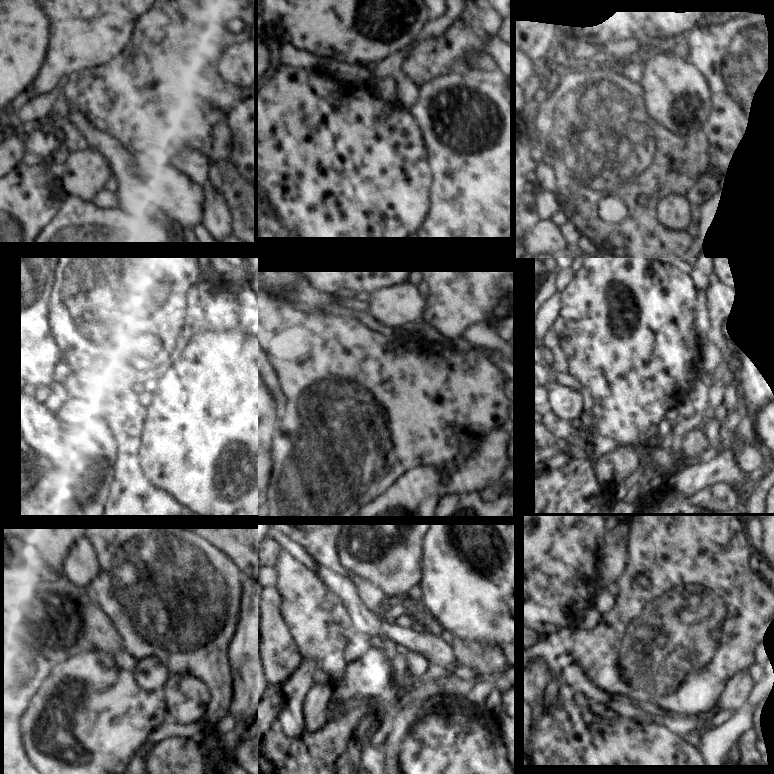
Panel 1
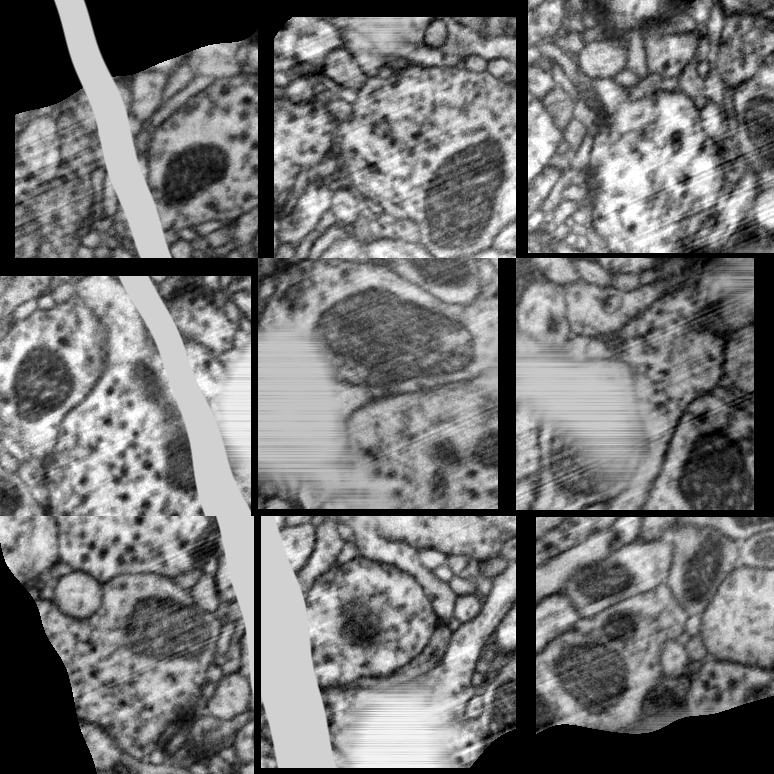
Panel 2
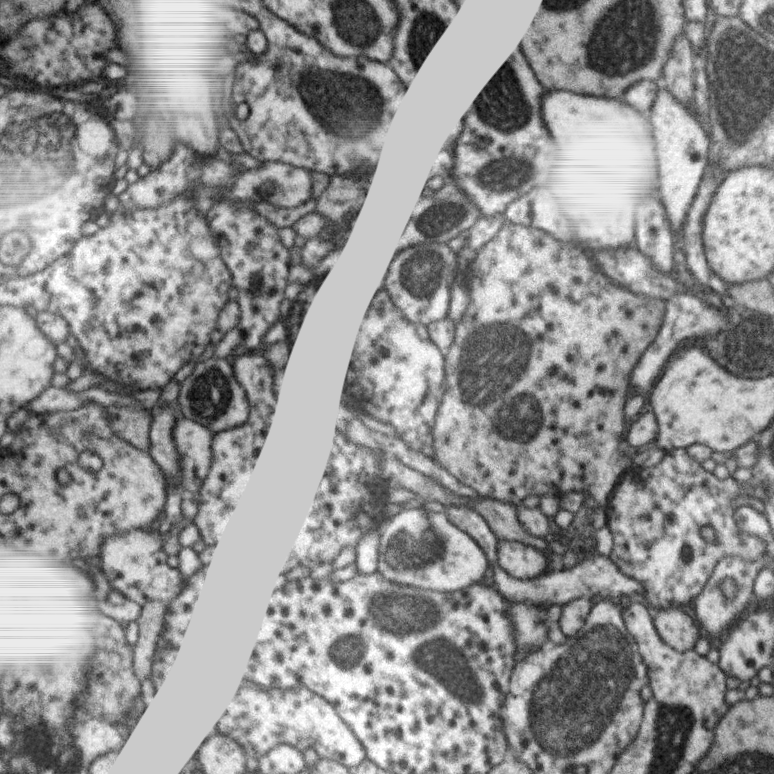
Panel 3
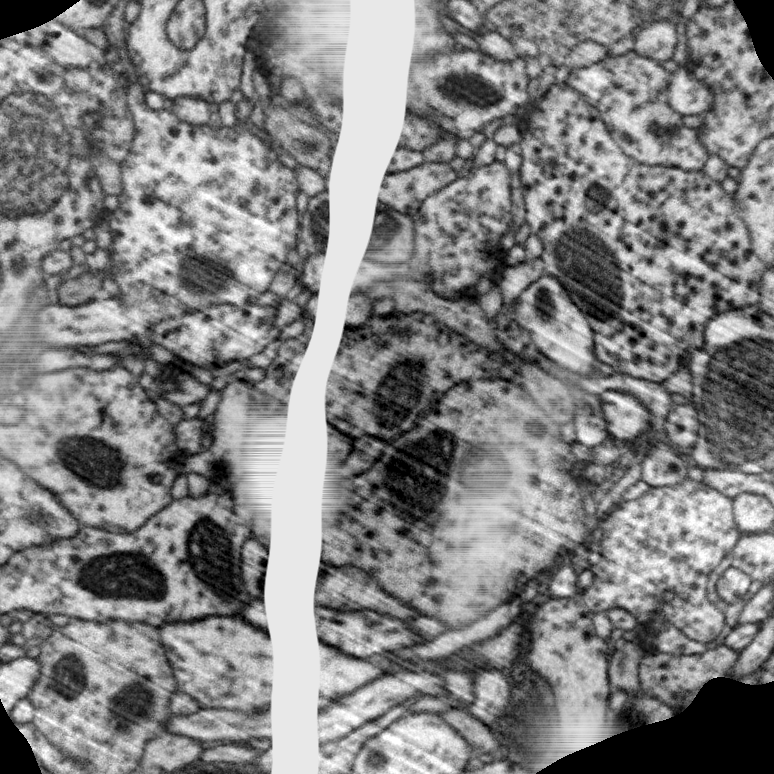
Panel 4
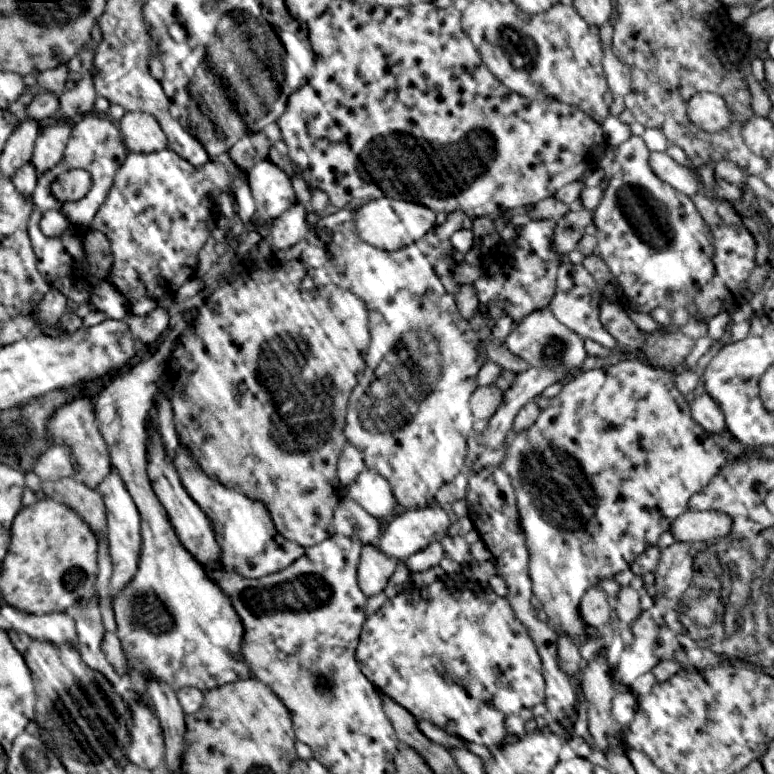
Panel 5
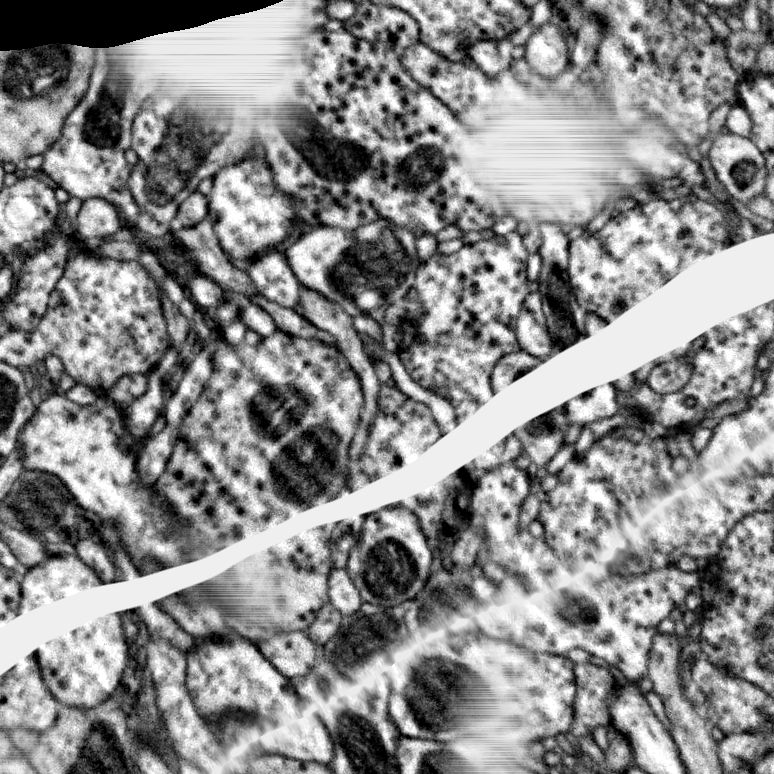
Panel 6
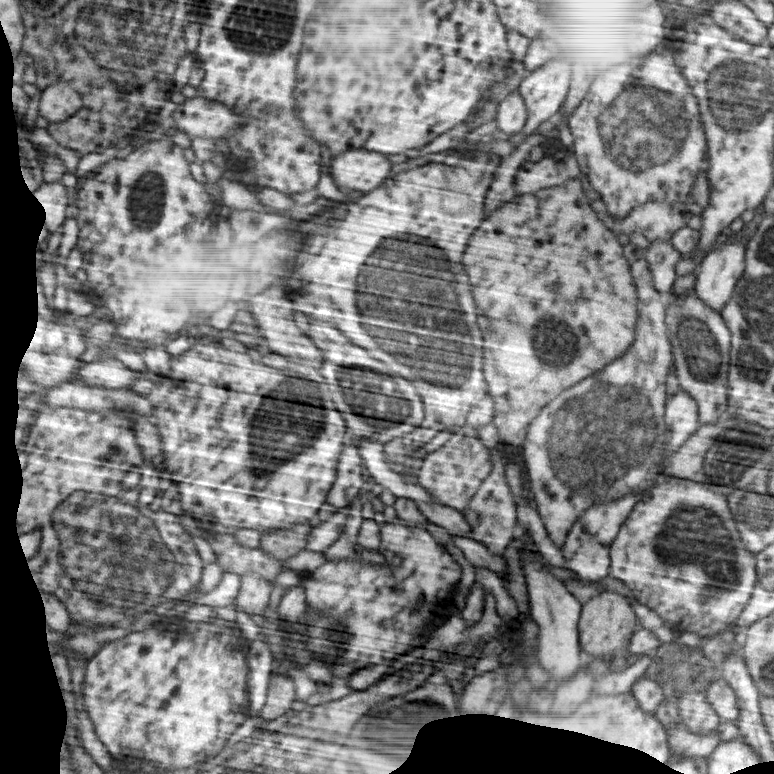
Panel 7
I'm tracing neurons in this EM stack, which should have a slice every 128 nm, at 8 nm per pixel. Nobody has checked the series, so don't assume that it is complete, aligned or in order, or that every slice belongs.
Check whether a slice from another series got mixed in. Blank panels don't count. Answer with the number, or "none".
none

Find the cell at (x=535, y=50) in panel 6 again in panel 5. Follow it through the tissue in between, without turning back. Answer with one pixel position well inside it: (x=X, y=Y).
(x=596, y=9)

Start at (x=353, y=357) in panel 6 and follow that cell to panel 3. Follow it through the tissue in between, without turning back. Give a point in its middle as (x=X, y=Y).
(x=594, y=575)

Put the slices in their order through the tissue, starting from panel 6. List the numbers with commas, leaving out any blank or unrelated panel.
6, 3, 4, 5, 2, 7, 1

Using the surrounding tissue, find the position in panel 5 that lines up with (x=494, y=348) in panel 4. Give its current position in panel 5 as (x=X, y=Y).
(x=389, y=294)

